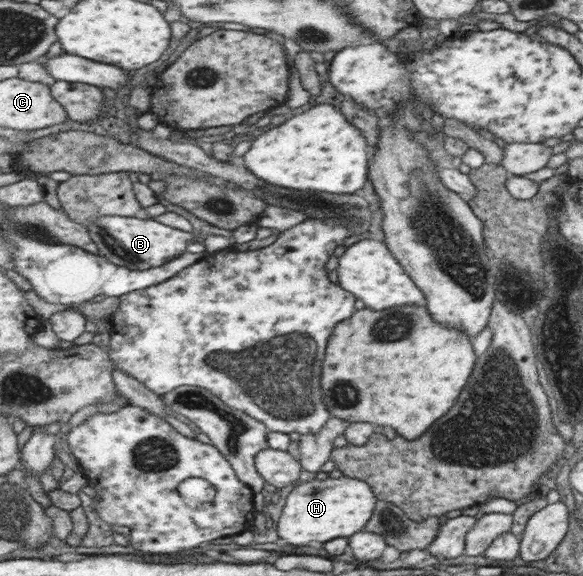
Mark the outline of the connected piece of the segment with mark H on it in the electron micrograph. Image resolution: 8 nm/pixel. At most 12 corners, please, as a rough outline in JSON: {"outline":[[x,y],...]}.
{"outline":[[365,480],[301,482],[276,533],[292,547],[348,537],[373,517]]}

